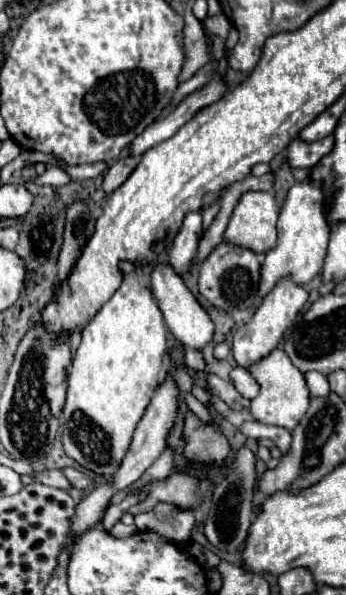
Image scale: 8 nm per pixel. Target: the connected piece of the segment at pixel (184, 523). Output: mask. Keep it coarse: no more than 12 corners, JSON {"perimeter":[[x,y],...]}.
{"perimeter":[[159,503],[135,517],[139,531],[173,543],[191,537],[193,511]]}

